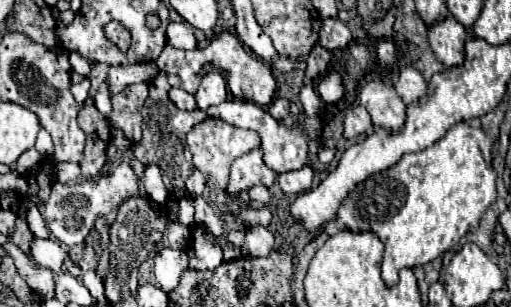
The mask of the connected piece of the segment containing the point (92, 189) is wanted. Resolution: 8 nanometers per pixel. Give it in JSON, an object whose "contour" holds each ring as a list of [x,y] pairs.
{"contour":[[[119,160],[119,164],[115,164],[111,168],[111,172],[99,174],[95,178],[81,180],[79,184],[75,184],[75,182],[73,184],[55,182],[49,200],[41,206],[41,214],[43,214],[51,234],[59,242],[63,242],[67,246],[73,246],[73,244],[81,244],[89,236],[89,232],[95,228],[97,218],[109,216],[113,210],[117,210],[131,196],[141,196],[139,178],[125,160]]]}

